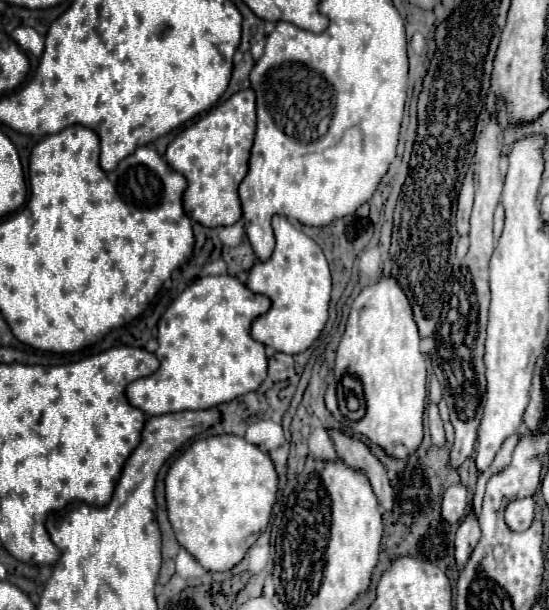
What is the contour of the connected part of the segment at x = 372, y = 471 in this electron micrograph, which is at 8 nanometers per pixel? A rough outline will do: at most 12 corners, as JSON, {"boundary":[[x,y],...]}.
{"boundary":[[327,429],[339,457],[365,469],[385,511],[393,507],[387,471],[363,441]]}

